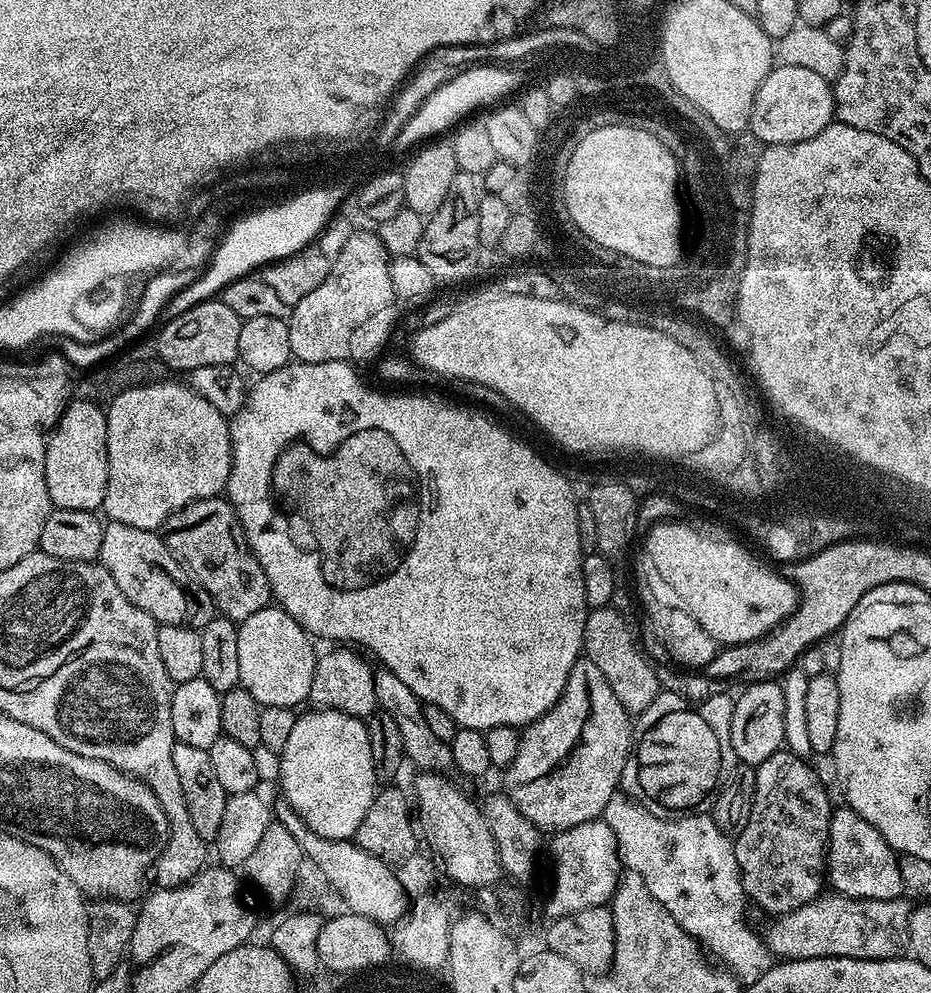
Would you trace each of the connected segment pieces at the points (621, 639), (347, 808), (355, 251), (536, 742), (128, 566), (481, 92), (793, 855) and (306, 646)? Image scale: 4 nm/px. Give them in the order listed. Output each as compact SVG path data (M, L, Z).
M609 606L607 608L593 608L589 611L584 623L583 655L590 662L594 662L594 666L598 666L598 670L602 670L606 682L610 682L610 690L614 690L614 698L618 698L618 702L622 702L622 706L627 712L639 714L646 710L646 706L650 706L650 702L654 702L656 696L660 695L662 691L660 676L652 669L651 662L640 653L640 648L636 645L636 640L632 637L632 632L628 629L623 614L615 612L614 609L615 607Z
M316 708L310 712L301 711L294 722L294 731L286 746L279 752L280 778L278 787L284 791L286 804L295 810L302 820L328 839L352 840L370 802L374 802L378 781L374 770L374 758L370 754L370 738L367 723L361 717L351 716L336 709Z
M353 231L326 282L306 294L302 302L291 305L287 321L293 357L302 364L368 360L387 342L392 327L397 326L396 306L390 257L379 235L375 231Z
M582 658L577 660L574 670L570 670L570 678L566 682L566 690L558 698L558 702L542 718L523 729L520 738L520 749L514 754L514 762L510 762L506 770L528 770L528 774L536 772L534 778L546 778L552 772L552 764L568 760L568 748L580 732L580 726L586 716L586 666L582 666Z
M105 523L98 562L107 570L110 578L114 578L118 590L122 590L122 594L126 594L126 598L130 598L130 602L134 602L138 610L146 610L146 614L150 614L150 618L154 618L157 625L184 624L188 628L199 630L218 615L216 603L210 598L208 591L176 559L176 555L166 546L163 535L150 530L138 530L138 526Z
M485 62L479 66L465 67L449 76L444 85L434 90L434 94L430 94L426 102L422 102L418 114L414 114L414 118L410 118L410 122L402 126L394 145L395 151L404 152L412 147L415 149L421 142L439 137L436 136L439 132L444 132L447 128L455 129L465 118L471 117L468 116L471 112L476 112L479 108L487 109L489 106L499 105L504 100L503 96L511 97L520 84L520 76L513 68L515 67L497 66L495 63Z
M781 750L770 754L766 762L755 765L752 809L734 840L744 895L751 903L753 900L762 911L769 912L769 917L772 918L779 918L806 906L821 895L823 888L820 887L825 887L826 884L828 831L832 825L834 803L828 797L819 774L808 763L805 757Z
M279 606L250 614L238 624L238 674L245 688L261 706L296 708L308 700L318 657L313 637Z

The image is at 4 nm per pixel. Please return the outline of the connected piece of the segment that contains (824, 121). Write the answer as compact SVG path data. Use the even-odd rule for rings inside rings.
M780 64L773 67L762 86L758 86L758 94L754 94L748 123L751 135L758 137L764 146L771 146L806 142L806 138L822 134L822 130L834 120L832 90L830 81L802 66Z

